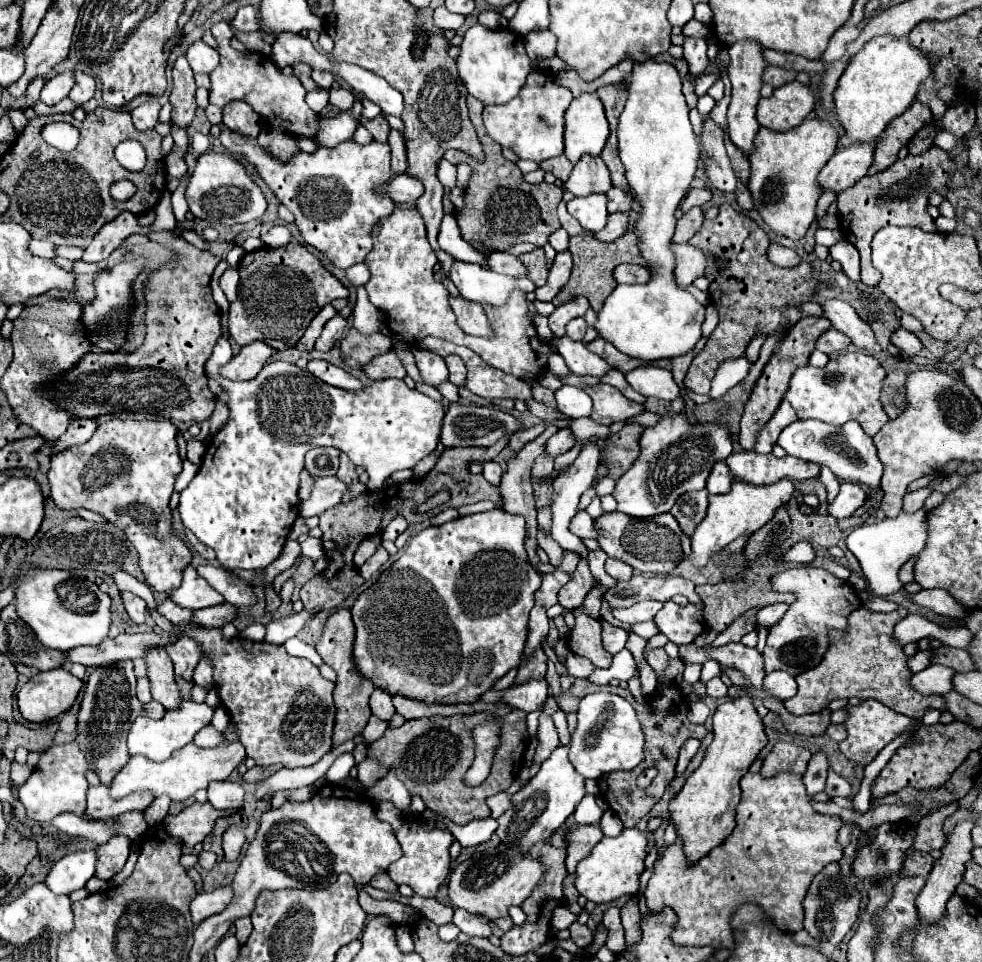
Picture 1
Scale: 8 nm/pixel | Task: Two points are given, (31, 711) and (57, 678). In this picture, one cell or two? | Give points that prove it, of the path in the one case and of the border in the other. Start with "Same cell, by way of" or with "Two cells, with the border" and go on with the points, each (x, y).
Same cell, by way of (37, 691)

